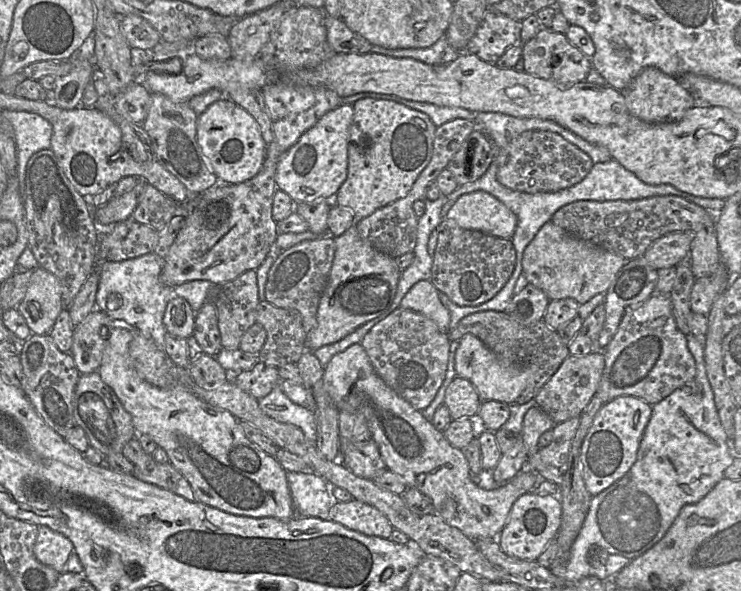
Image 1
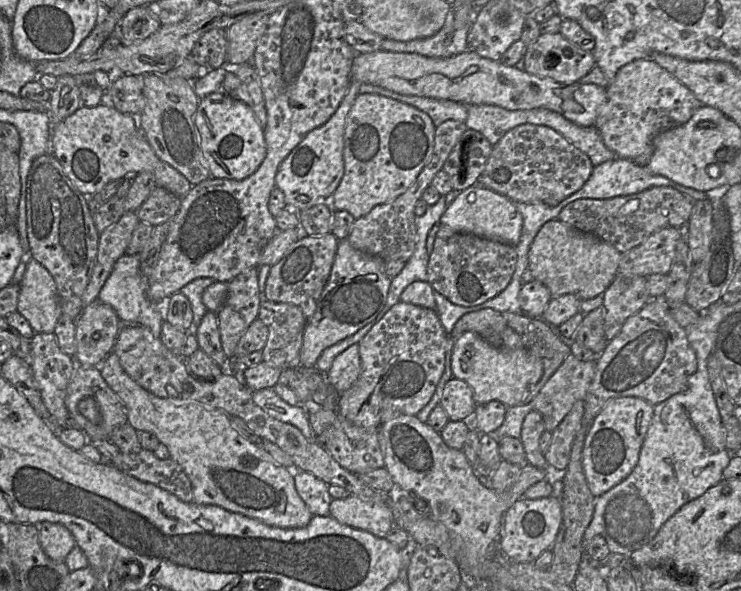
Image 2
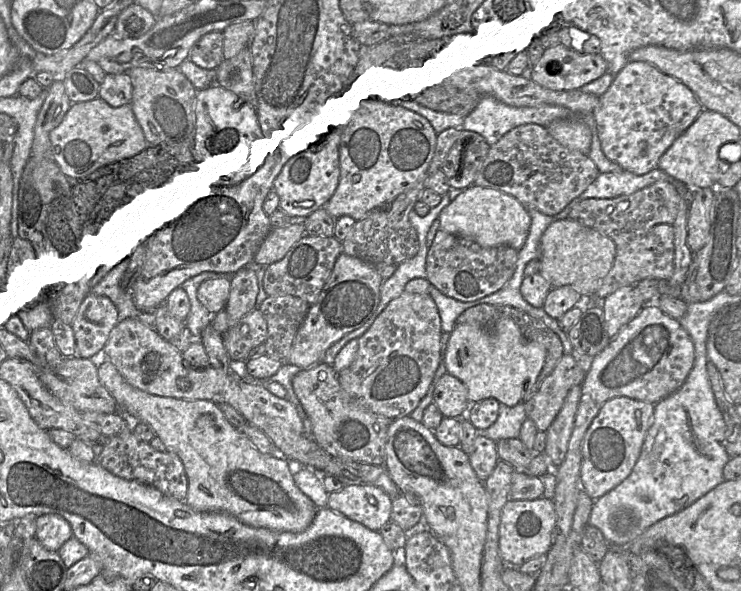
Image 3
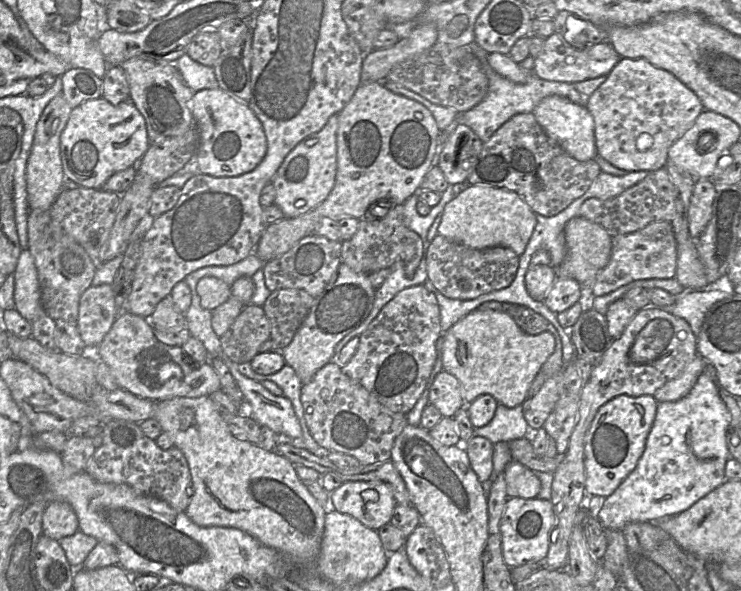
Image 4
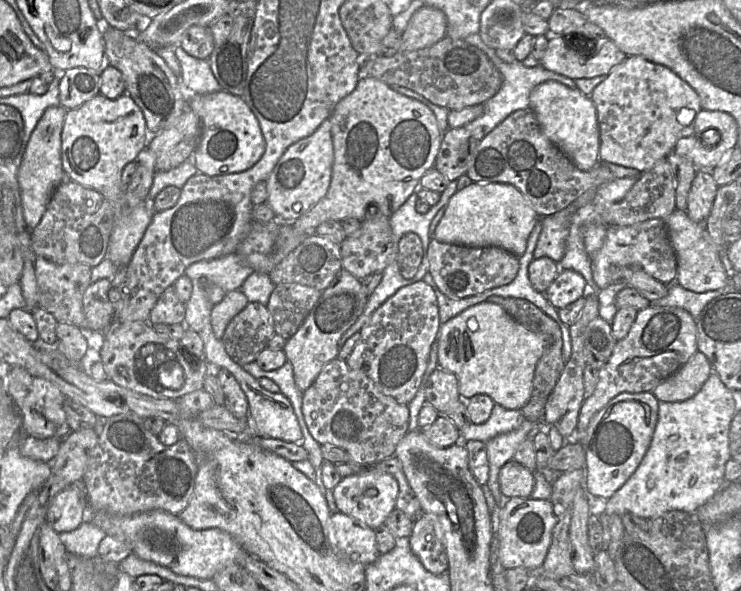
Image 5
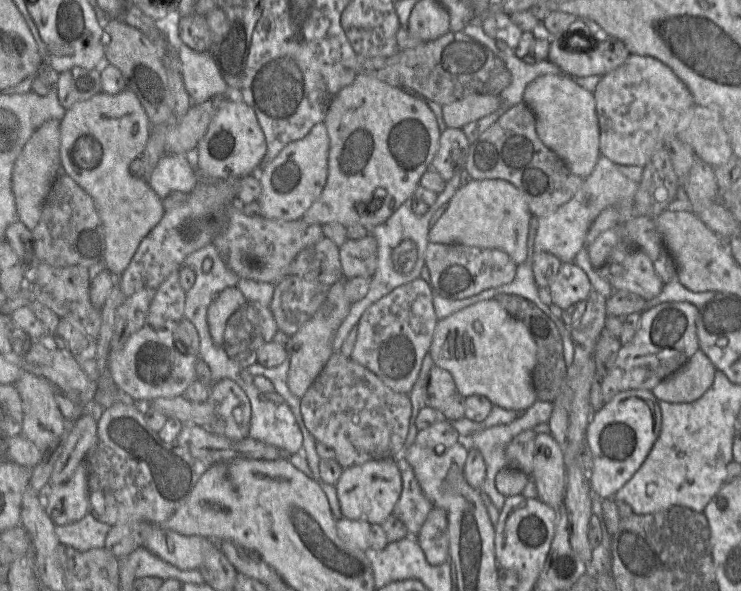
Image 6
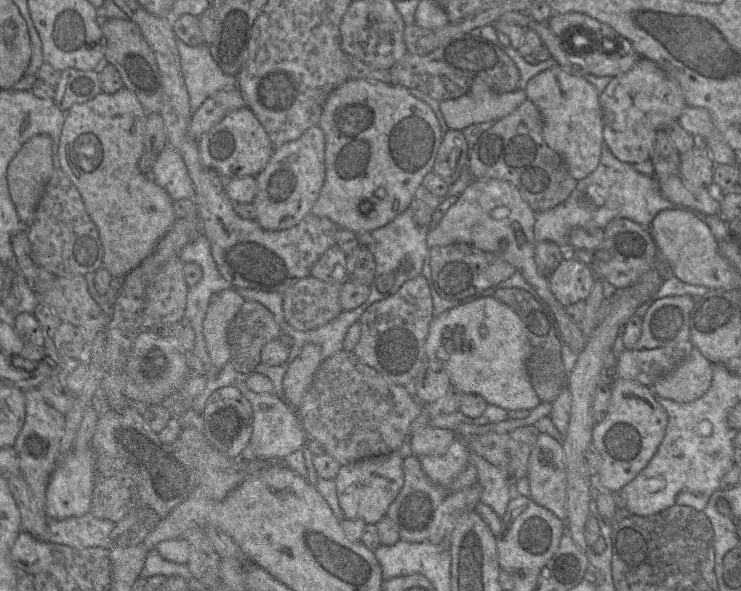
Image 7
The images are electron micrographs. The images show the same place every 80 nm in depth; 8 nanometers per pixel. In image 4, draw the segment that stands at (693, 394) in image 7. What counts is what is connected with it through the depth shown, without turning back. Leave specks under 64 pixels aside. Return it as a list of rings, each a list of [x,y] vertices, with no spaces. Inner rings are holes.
[[[697,354],[684,371],[676,378],[656,390],[653,397],[658,402],[677,401],[689,394],[698,377],[706,370],[708,363]]]

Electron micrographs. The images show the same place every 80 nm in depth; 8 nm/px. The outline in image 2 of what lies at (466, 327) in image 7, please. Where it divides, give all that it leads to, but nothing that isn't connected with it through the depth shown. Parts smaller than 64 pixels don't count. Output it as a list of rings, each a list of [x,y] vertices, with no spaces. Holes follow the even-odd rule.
[[[511,328],[502,333],[503,346],[494,348],[474,332],[463,333],[456,341],[451,356],[454,378],[466,382],[477,405],[499,401],[506,407],[523,405],[542,375],[542,361],[527,350],[520,336]]]

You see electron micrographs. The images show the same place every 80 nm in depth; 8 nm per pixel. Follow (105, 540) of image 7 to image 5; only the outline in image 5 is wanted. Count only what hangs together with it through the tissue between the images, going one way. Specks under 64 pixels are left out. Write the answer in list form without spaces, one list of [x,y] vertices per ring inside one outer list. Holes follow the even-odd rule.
[[[88,520],[75,530],[59,534],[67,553],[85,558],[97,556],[98,546],[105,537],[106,533]]]

